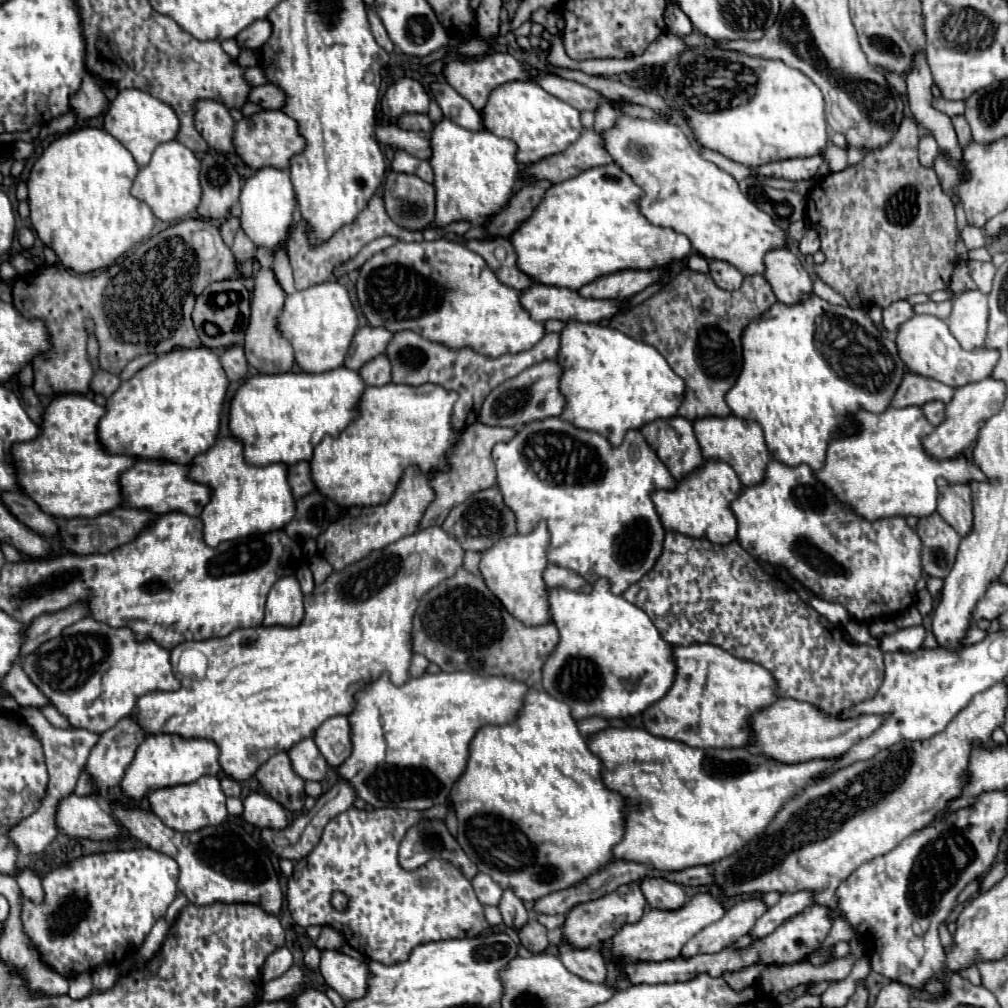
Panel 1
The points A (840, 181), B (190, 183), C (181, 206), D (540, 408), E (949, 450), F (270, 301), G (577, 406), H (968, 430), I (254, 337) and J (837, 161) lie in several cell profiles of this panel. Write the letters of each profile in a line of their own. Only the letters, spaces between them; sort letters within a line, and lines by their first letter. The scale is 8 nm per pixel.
A
B C
D
E H
F I
G
J

